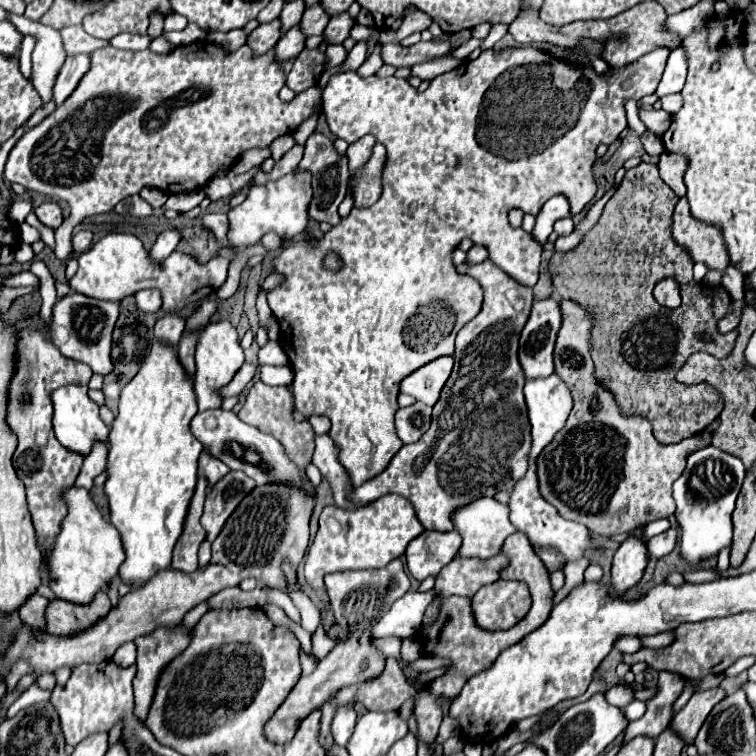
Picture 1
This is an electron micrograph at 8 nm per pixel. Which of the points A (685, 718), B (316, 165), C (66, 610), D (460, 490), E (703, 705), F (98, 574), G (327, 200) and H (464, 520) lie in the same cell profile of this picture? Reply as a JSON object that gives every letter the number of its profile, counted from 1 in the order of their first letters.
{"A":1,"B":2,"C":3,"D":4,"E":1,"F":5,"G":2,"H":6}

